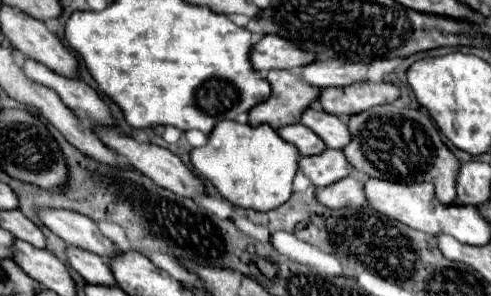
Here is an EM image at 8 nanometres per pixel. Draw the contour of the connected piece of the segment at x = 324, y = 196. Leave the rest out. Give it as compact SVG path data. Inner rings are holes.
M351 174L327 188L317 190L317 200L327 208L361 208L365 206L363 178Z

